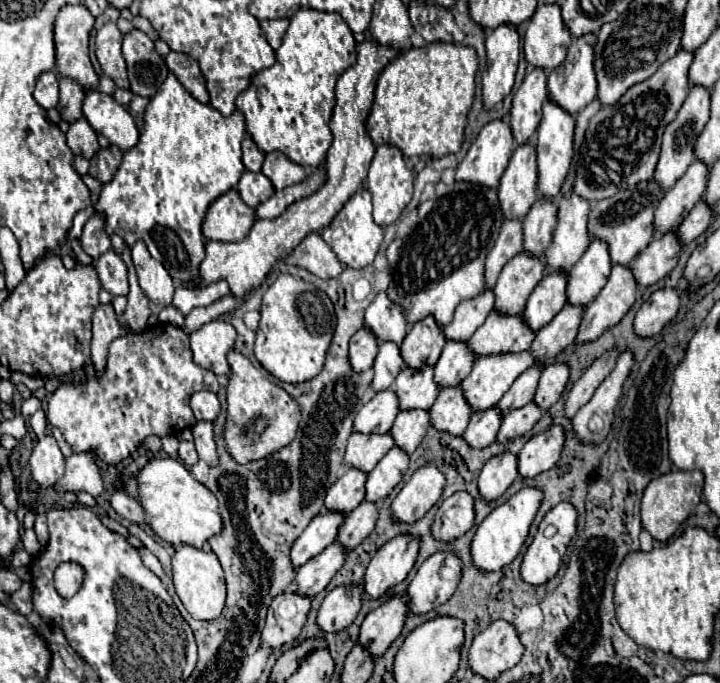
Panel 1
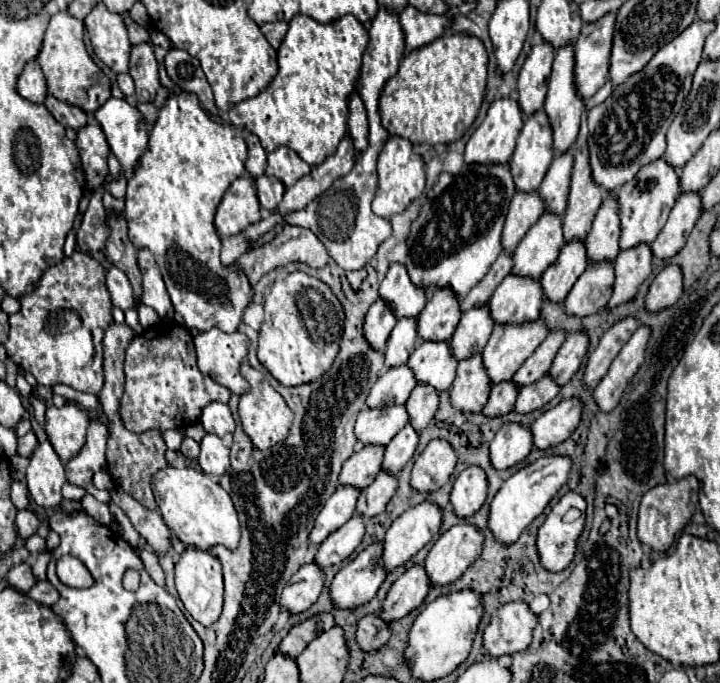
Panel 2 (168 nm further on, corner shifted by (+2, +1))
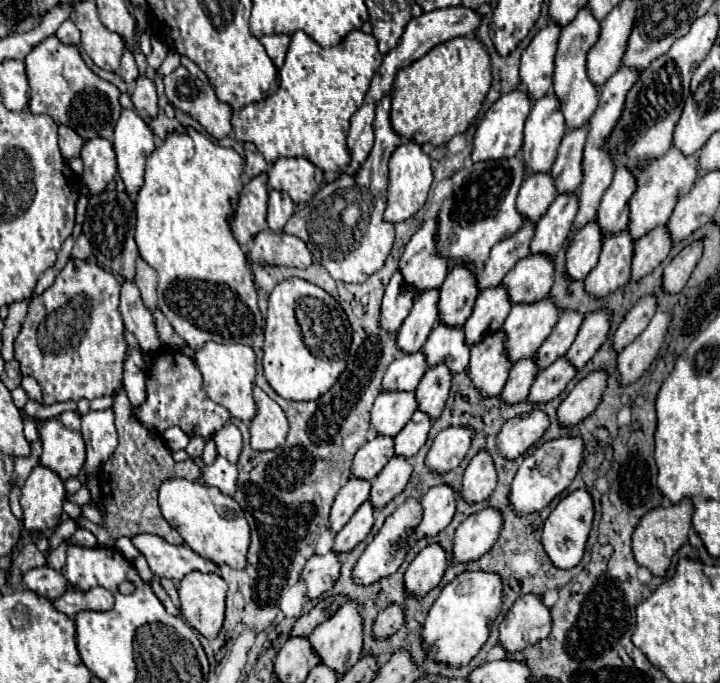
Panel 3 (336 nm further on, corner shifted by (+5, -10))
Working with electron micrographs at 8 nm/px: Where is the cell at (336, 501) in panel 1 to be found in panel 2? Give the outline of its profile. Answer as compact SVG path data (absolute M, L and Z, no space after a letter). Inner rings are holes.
M361 447L345 461L339 475L339 485L353 485L355 489L369 487L381 471L381 459L383 447Z

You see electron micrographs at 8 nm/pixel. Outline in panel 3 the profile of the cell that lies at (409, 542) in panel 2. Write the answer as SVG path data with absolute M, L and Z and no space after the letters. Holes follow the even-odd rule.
M450 484L432 486L422 498L422 506L424 516L420 526L408 534L410 544L414 544L422 536L434 536L450 524L456 512L456 492Z

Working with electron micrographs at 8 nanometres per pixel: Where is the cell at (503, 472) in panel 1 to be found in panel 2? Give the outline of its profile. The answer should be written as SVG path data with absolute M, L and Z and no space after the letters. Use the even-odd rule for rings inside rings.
M505 423L495 439L491 441L491 465L497 471L509 469L521 461L527 459L527 455L533 449L533 439L531 439L531 431L527 427L521 425L513 425L513 423Z

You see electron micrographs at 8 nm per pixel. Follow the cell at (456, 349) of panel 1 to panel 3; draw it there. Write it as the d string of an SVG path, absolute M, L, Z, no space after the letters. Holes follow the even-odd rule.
M498 284L494 288L484 288L476 300L472 316L464 324L466 342L476 344L486 334L496 332L504 324L510 308L512 302L508 298L504 284Z

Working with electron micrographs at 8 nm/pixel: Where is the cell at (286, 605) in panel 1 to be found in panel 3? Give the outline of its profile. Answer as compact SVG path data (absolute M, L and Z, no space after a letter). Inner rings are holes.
M330 550L324 556L314 554L302 572L302 578L306 582L306 596L308 598L318 598L322 594L326 594L332 586L334 580L340 576L340 556L338 552Z

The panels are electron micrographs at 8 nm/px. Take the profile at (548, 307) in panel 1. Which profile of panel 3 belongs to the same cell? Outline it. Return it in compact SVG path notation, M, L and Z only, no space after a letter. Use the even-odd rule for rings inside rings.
M592 220L590 224L586 224L586 228L580 228L574 234L566 256L566 274L572 280L584 280L588 272L596 266L602 250L602 240L604 232L596 220Z

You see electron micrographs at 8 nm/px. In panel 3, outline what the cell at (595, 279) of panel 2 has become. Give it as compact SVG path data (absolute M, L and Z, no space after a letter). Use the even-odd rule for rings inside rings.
M628 230L606 236L600 260L586 278L586 290L596 296L606 296L628 284L632 256L634 240Z

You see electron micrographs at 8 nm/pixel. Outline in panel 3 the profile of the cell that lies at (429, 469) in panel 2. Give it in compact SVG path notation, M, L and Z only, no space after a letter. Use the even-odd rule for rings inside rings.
M450 426L444 428L432 442L426 456L428 468L436 472L448 472L460 464L466 456L472 442L472 428L468 426Z

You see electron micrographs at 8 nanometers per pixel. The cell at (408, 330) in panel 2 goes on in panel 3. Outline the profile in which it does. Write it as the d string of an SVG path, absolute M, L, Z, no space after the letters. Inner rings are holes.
M430 288L420 292L414 300L412 310L398 332L398 348L402 352L418 352L434 324L438 324L438 292L440 288Z

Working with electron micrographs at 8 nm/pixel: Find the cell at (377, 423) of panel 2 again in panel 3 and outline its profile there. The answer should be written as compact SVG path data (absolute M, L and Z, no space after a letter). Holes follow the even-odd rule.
M380 392L372 408L372 428L384 436L396 436L416 410L414 392Z

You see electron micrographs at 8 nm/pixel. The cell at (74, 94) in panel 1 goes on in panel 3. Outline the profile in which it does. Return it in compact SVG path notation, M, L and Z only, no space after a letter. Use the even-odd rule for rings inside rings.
M58 126L58 144L60 144L60 152L62 152L62 158L66 162L70 162L72 158L78 158L80 156L80 150L82 150L82 144L84 140L68 126Z

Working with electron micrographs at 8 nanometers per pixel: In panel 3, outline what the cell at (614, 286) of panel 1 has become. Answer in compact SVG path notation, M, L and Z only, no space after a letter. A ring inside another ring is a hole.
M664 226L650 230L636 242L634 258L632 258L632 280L640 280L642 276L650 274L670 252L672 240L670 232Z

